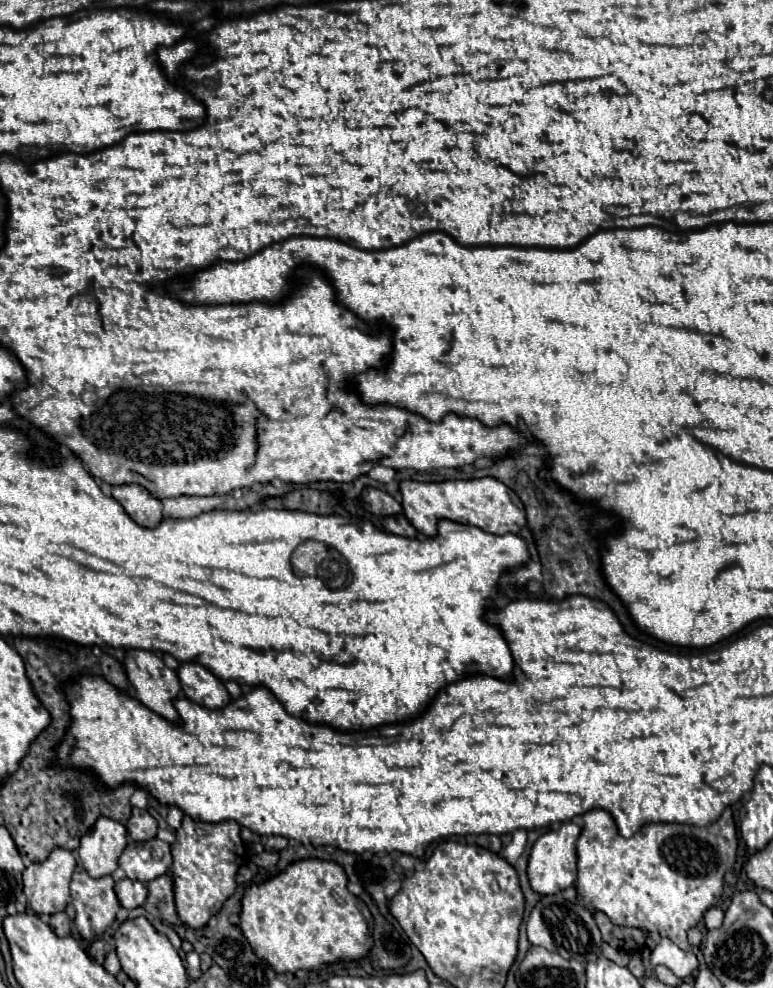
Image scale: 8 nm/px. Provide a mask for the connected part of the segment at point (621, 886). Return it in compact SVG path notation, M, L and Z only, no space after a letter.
M730 807L724 809L718 821L706 827L692 827L680 823L648 823L630 839L624 839L616 833L614 819L604 809L590 809L582 815L584 827L576 843L578 855L578 877L576 877L576 903L584 905L592 913L602 911L610 917L614 925L638 927L648 931L658 931L662 937L670 937L680 949L688 951L690 945L686 941L688 929L696 927L702 915L716 905L722 895L724 875L734 867L736 861L736 825L732 819Z

